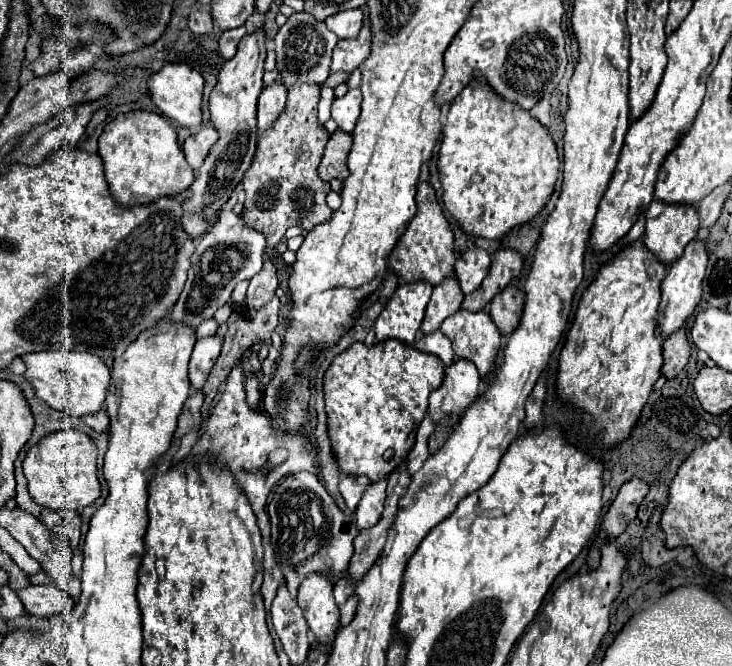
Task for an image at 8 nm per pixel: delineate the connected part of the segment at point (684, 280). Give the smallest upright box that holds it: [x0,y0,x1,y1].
[657,242,707,336]

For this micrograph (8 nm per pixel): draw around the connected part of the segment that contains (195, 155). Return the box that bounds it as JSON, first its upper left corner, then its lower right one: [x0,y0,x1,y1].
[183,126,219,170]

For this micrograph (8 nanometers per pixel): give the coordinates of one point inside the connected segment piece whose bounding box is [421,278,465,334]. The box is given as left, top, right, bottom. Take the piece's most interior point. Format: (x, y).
(446, 300)

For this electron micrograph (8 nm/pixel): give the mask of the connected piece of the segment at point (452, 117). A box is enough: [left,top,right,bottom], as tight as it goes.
[437,78,559,240]

